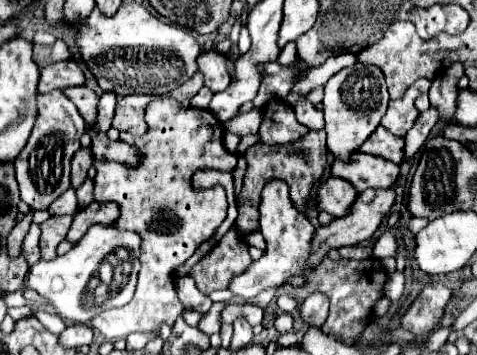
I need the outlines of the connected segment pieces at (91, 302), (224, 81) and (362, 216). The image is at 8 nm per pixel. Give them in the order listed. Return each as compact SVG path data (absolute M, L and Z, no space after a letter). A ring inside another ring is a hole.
M92 225L86 235L62 257L54 257L50 261L38 261L28 275L28 289L42 295L56 315L70 323L90 323L100 311L110 307L126 305L136 289L136 275L140 269L140 237L132 231L120 231L112 225ZM104 261L112 263L112 281L108 285L106 295L94 297L92 287L88 287L92 275L100 269Z
M215 50L202 51L197 59L199 70L204 76L204 85L214 93L225 90L230 84L230 76L226 68L226 55Z
M366 189L362 191L350 213L346 217L338 217L334 219L330 225L324 225L324 227L318 227L316 229L316 235L314 235L314 241L312 241L312 247L314 247L314 253L312 253L312 265L316 265L316 261L320 261L320 257L324 253L328 253L332 247L338 249L338 247L344 247L344 245L356 245L356 243L362 243L362 241L368 241L374 231L382 225L382 221L392 213L392 205L396 201L396 189Z

